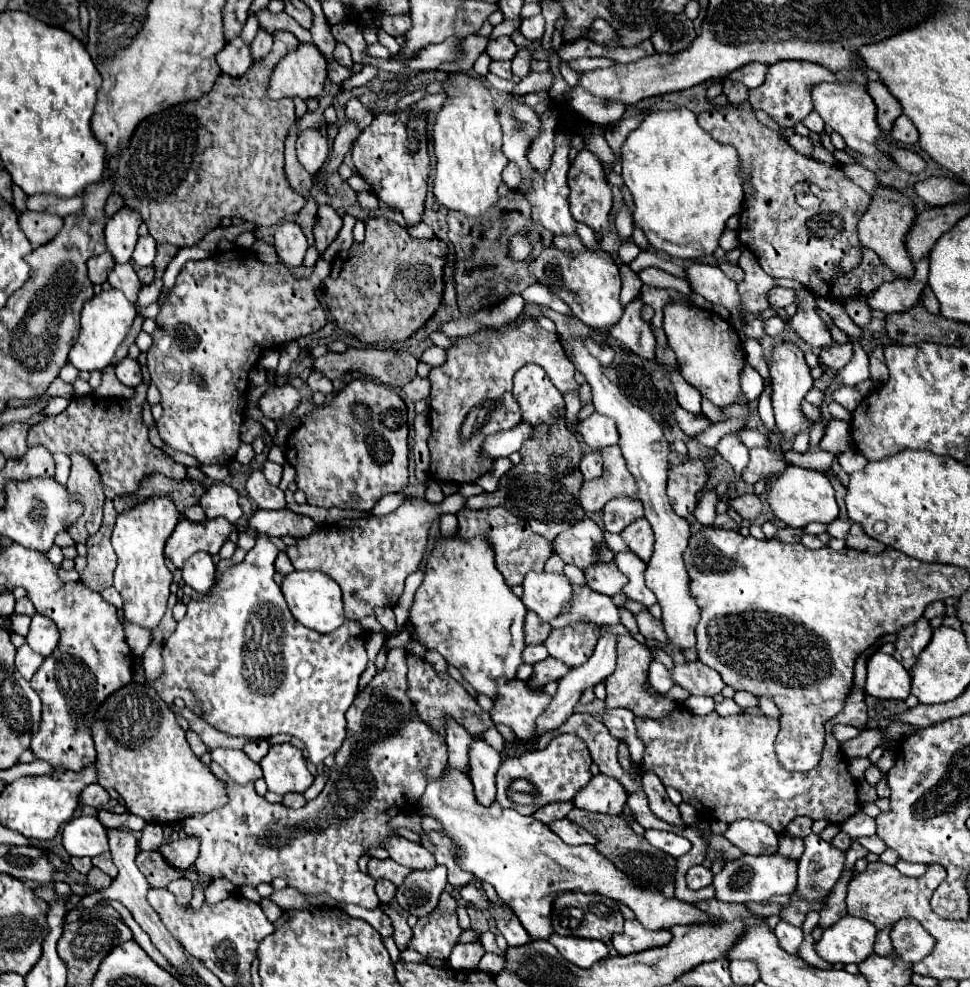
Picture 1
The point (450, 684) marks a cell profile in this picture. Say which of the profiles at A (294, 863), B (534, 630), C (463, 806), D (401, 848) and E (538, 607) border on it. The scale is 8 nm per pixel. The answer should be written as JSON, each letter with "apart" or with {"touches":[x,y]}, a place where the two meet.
{"A":{"touches":[415,703]},"B":"apart","C":"apart","D":"apart","E":"apart"}

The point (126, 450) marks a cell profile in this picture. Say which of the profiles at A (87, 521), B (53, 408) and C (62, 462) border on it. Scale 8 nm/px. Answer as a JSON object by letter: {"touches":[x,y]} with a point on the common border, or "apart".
{"A":{"touches":[95,466]},"B":{"touches":[60,412]},"C":{"touches":[61,452]}}

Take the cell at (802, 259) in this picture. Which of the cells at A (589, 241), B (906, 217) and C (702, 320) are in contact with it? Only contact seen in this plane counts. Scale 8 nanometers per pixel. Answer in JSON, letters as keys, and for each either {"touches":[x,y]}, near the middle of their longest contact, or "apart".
{"A":"apart","B":{"touches":[871,248]},"C":"apart"}

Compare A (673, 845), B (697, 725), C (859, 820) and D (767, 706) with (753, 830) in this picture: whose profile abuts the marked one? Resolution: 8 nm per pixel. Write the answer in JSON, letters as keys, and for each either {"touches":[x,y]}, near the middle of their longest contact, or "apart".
{"A":"apart","B":{"touches":[757,820]},"C":"apart","D":"apart"}

